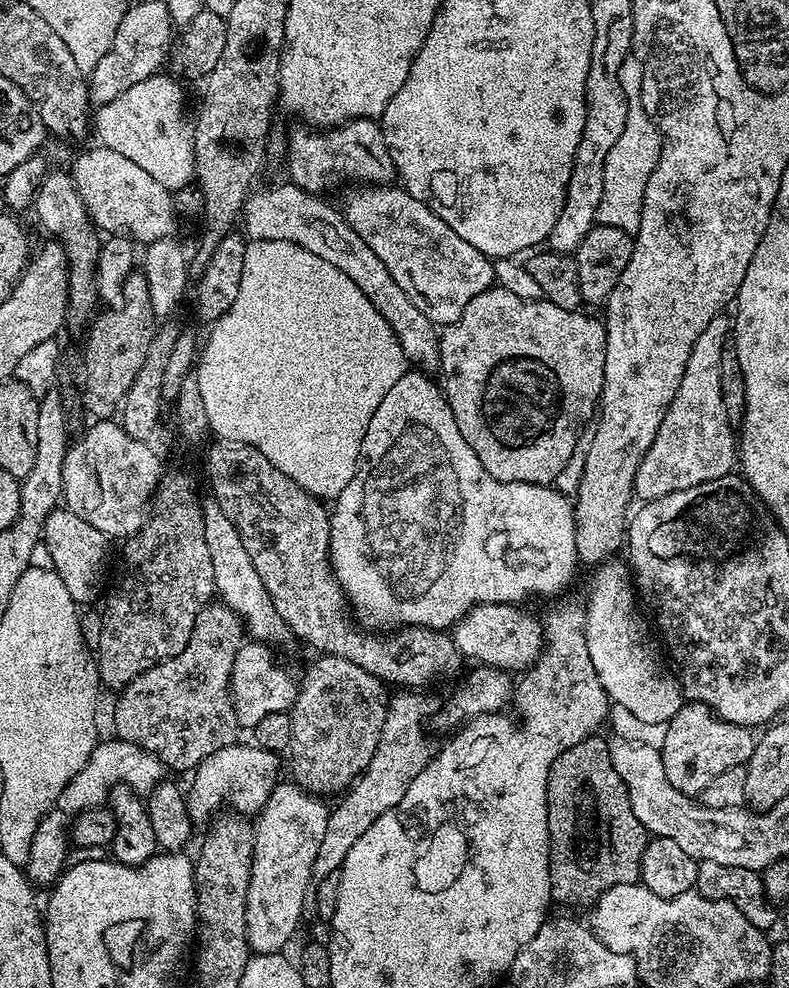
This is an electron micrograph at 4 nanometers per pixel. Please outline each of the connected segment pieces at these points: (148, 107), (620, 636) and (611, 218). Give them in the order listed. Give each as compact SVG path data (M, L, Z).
M155 74L109 104L99 105L95 109L96 132L103 147L122 154L122 158L130 158L130 162L142 166L150 178L162 182L162 186L176 194L179 188L193 183L195 162L192 142L186 128L184 132L184 120L180 117L176 90L162 75Z
M612 558L601 563L596 571L601 573L593 574L592 589L588 592L584 643L588 646L590 662L594 662L600 685L604 687L612 704L626 706L626 710L630 710L634 718L642 722L667 724L674 718L674 714L678 714L682 703L679 679L673 675L667 663L664 665L660 661L660 656L648 637L648 628L640 617L641 609L638 607L635 587L631 583L604 584L604 576L627 577L629 565L619 564L616 558Z
M625 58L618 65L618 75L622 90L628 99L629 109L622 134L606 156L602 178L602 202L596 211L596 219L606 226L618 226L618 230L634 234L640 229L646 182L650 182L650 174L654 174L662 141L657 121L653 117L651 120L647 110L640 105L640 87L644 84L644 76L646 80L644 65L635 58Z

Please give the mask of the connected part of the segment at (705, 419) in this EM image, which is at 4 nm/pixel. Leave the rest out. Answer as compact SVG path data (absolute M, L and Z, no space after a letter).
M687 359L686 370L683 372L682 382L672 399L671 406L664 412L663 420L655 438L640 460L636 468L633 495L642 502L657 500L666 494L676 493L678 490L689 489L690 486L700 485L702 482L713 481L714 478L729 475L738 460L738 440L734 426L729 422L725 405L722 404L720 392L720 361L716 364L692 364Z

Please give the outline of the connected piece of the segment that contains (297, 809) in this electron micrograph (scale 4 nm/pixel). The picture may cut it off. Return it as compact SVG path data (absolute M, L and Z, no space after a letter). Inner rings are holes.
M295 782L277 783L275 790L258 813L254 824L252 844L252 869L250 870L250 890L246 890L246 930L248 947L256 954L276 954L296 932L300 915L304 912L304 899L309 899L310 885L313 883L314 858L318 858L318 846L322 846L322 834L326 834L329 805L324 805L319 795L304 791Z

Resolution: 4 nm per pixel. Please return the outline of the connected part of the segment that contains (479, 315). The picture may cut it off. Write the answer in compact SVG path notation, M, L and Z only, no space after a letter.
M493 286L472 299L453 324L443 325L438 383L466 446L478 454L486 474L502 482L551 485L571 462L584 423L593 419L601 403L606 370L605 325L582 313L562 310L545 299L523 300Z

